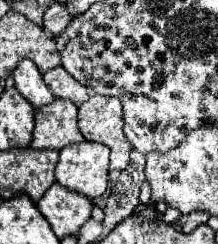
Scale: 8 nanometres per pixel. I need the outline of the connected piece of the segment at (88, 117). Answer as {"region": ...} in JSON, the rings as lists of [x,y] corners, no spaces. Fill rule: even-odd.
{"region":[[[88,88],[88,102],[78,106],[78,126],[86,140],[106,144],[110,152],[110,170],[124,170],[130,162],[132,144],[122,126],[122,104],[118,98],[100,96]]]}

